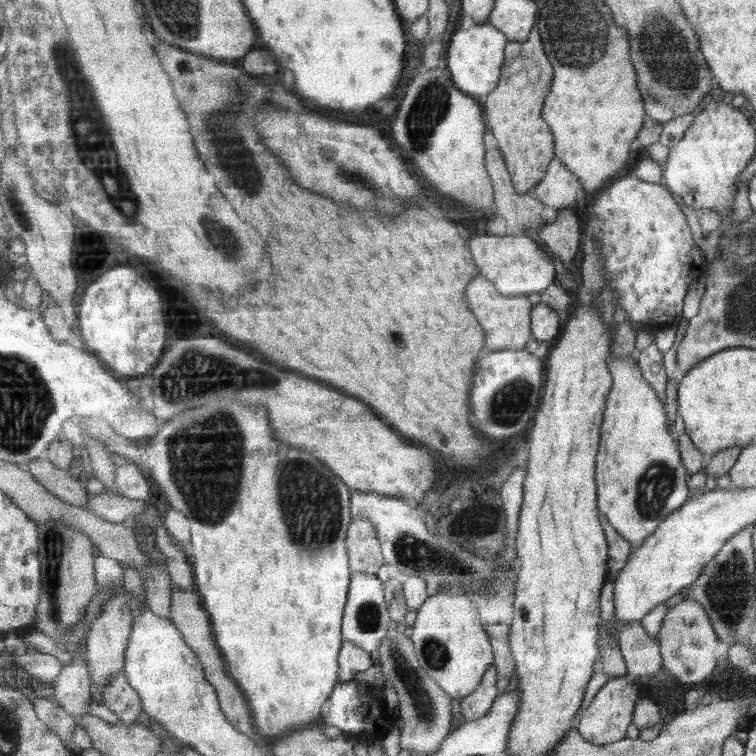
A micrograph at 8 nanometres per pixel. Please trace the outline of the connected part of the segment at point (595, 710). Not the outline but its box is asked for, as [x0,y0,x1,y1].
[577,677,639,744]

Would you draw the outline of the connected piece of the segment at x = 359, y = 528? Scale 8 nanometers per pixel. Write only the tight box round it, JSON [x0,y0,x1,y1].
[346,519,387,574]

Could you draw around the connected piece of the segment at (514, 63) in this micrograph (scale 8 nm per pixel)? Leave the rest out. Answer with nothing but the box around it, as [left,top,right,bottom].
[485,26,556,194]

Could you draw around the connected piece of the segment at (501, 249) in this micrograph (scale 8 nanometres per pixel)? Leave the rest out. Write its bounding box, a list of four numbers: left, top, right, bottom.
[469,232,555,296]

